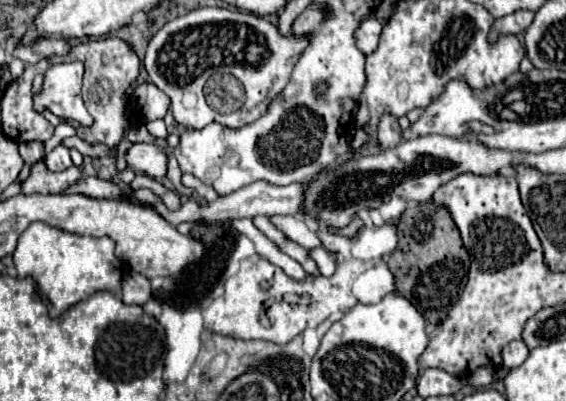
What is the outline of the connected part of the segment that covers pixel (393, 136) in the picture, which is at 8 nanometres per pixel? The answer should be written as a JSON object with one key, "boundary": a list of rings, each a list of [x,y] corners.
{"boundary":[[[383,114],[383,118],[377,124],[377,138],[381,142],[381,148],[391,148],[399,142],[401,128],[393,114]]]}

